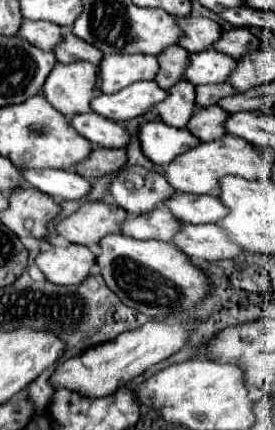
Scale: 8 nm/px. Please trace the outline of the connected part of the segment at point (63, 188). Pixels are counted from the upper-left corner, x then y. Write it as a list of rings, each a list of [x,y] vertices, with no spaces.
[[[24,169],[22,179],[56,201],[82,199],[90,191],[90,183],[70,169]]]

